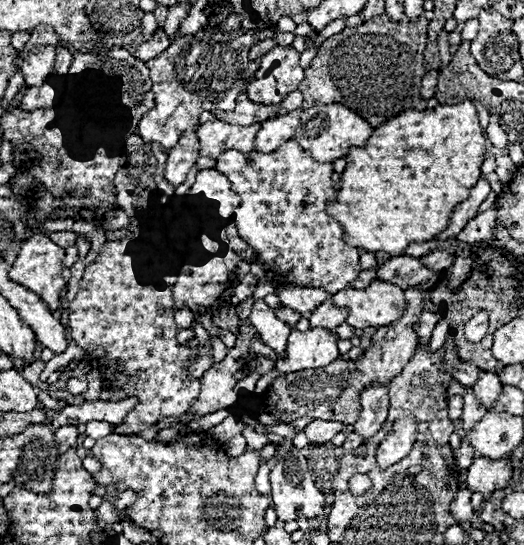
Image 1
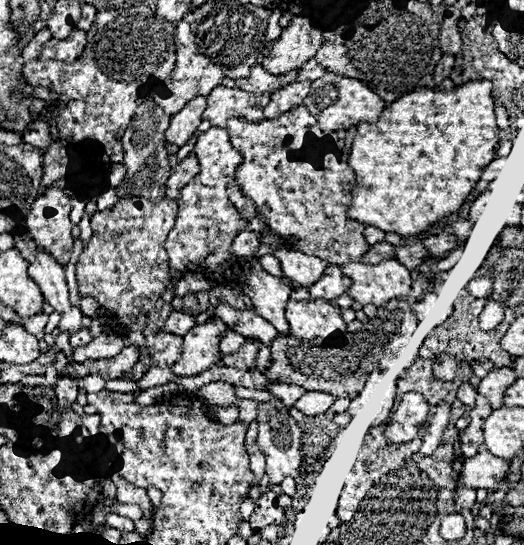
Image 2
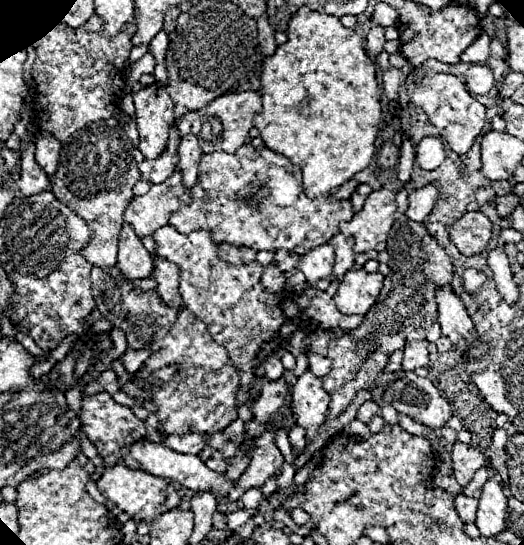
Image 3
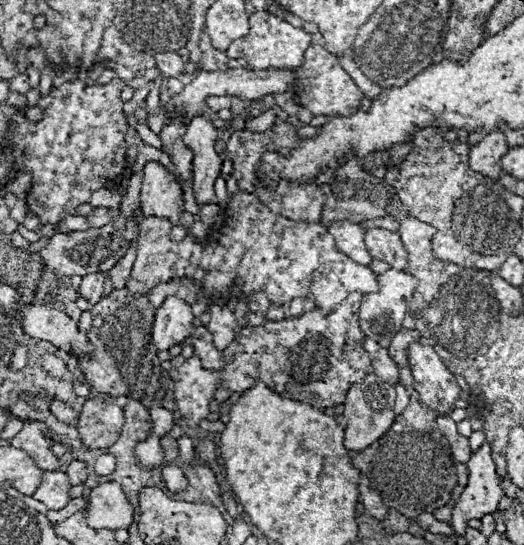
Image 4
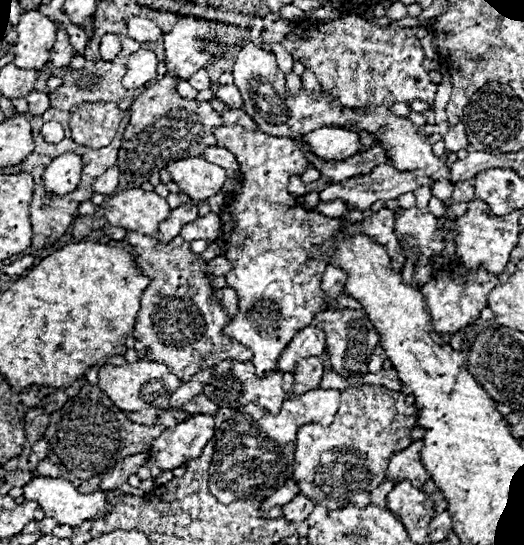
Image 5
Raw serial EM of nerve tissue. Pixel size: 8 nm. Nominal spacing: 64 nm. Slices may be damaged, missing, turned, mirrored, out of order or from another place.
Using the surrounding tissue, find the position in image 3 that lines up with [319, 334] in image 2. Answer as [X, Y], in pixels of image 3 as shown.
[371, 300]

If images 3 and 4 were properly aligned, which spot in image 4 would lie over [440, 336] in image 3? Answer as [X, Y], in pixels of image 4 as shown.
[78, 320]

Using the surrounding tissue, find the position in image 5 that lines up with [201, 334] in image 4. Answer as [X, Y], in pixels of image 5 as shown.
[191, 209]

